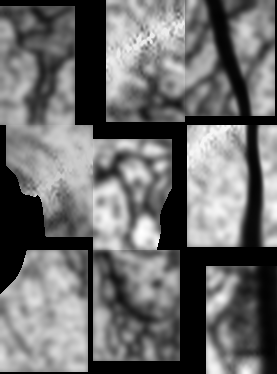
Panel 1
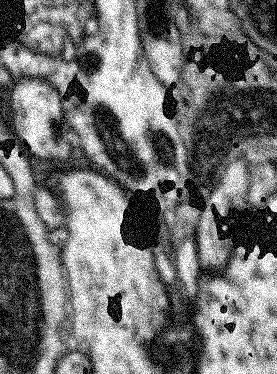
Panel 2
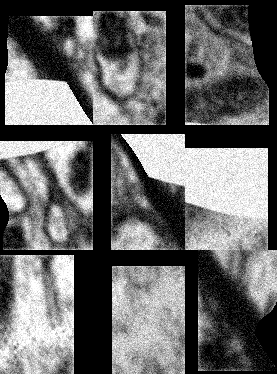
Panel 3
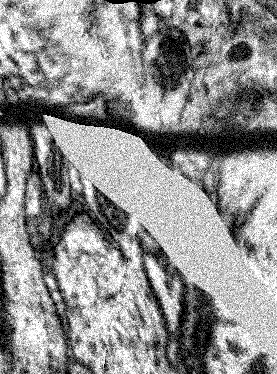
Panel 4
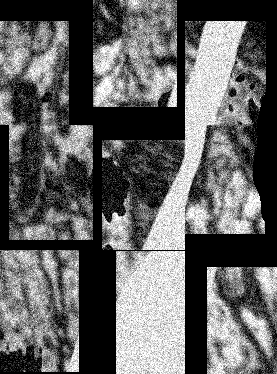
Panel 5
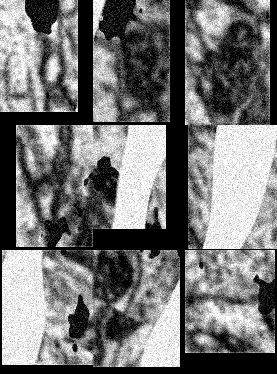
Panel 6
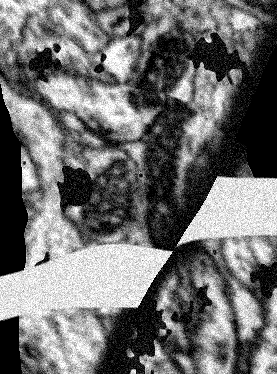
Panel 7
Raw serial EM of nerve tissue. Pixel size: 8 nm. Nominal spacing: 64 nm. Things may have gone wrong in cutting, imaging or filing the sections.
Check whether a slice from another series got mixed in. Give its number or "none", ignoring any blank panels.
1

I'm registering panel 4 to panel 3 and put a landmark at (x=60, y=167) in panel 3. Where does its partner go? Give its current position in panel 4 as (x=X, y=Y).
(x=41, y=137)

